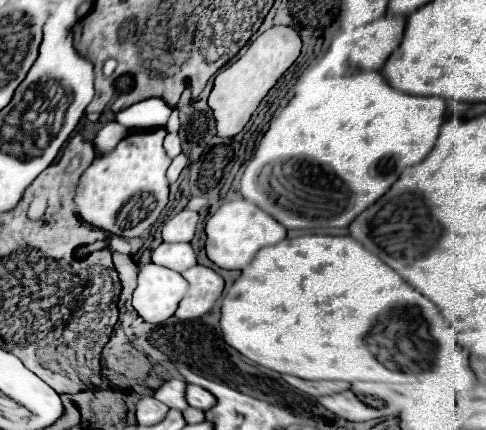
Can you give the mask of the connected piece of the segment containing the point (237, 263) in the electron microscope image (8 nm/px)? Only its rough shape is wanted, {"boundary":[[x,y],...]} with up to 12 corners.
{"boundary":[[253,202],[223,204],[205,222],[205,254],[243,270],[285,240]]}

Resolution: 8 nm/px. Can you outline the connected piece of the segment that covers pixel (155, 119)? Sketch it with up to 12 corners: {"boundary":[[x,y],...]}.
{"boundary":[[147,98],[115,114],[125,128],[163,128],[171,108]]}

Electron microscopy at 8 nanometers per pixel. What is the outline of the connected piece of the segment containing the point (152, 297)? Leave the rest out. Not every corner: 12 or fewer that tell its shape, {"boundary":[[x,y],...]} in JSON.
{"boundary":[[157,264],[139,268],[131,304],[145,322],[175,314],[189,284]]}

